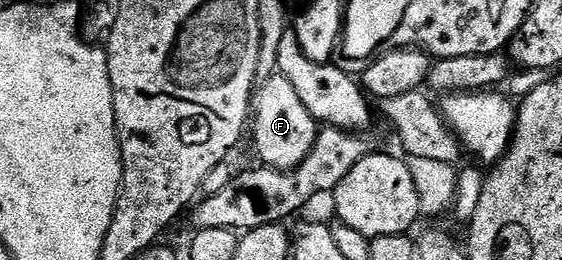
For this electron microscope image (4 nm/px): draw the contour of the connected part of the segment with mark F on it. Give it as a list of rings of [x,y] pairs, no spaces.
[[[282,75],[271,76],[269,80],[259,81],[254,92],[254,115],[250,120],[250,136],[256,143],[259,163],[269,168],[287,170],[296,168],[306,158],[316,141],[318,121],[302,106],[302,98],[294,91],[294,86],[286,82]]]

